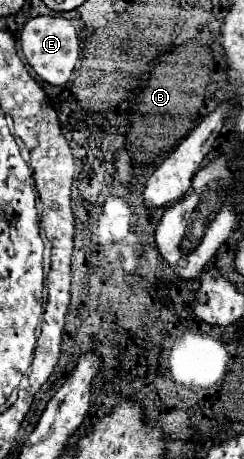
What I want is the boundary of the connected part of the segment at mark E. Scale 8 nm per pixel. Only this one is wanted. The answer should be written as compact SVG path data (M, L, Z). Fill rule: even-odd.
M36 16L30 18L20 34L20 44L26 62L34 68L34 72L52 86L62 86L70 80L72 70L80 62L80 38L78 30L74 30L72 22L64 16Z

